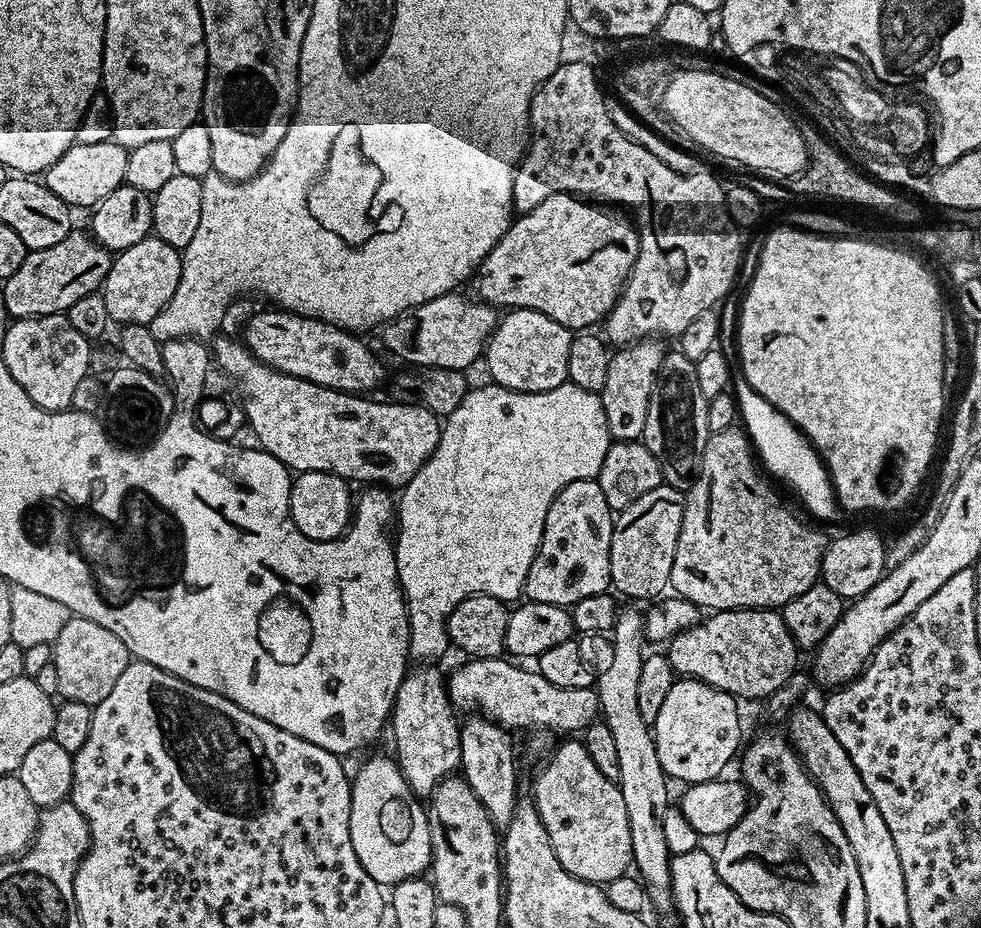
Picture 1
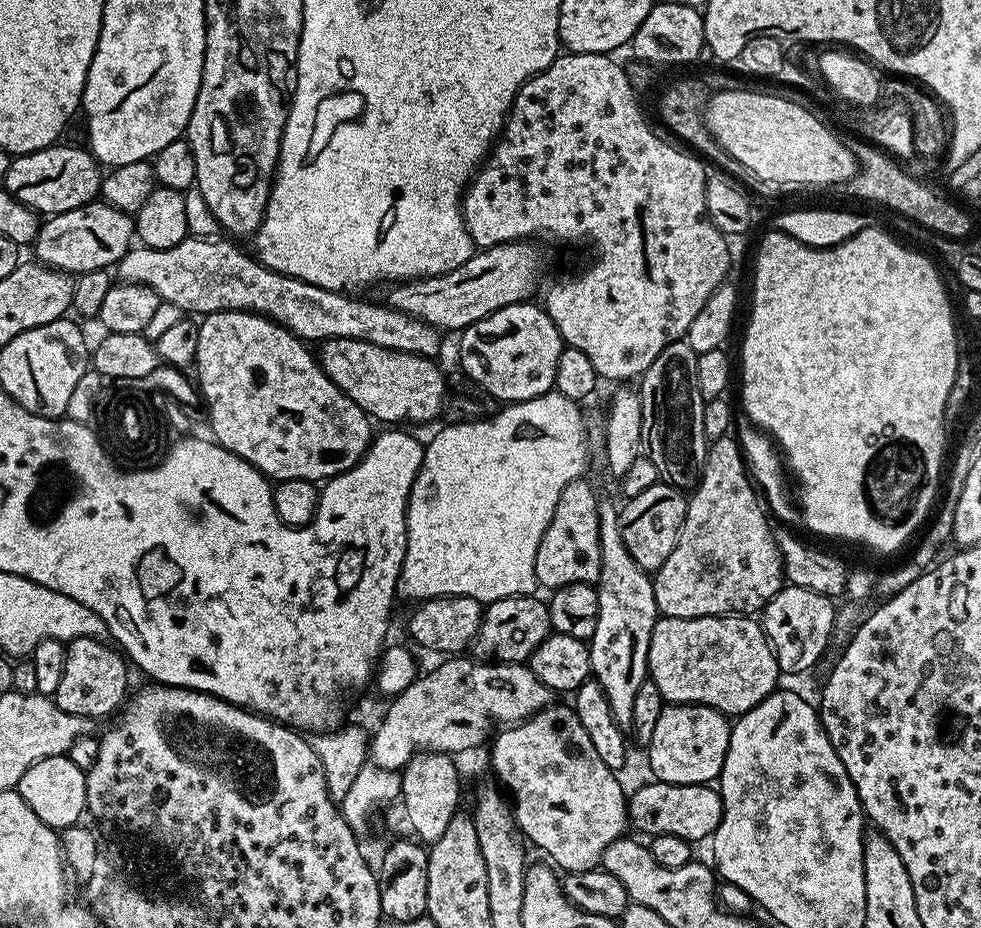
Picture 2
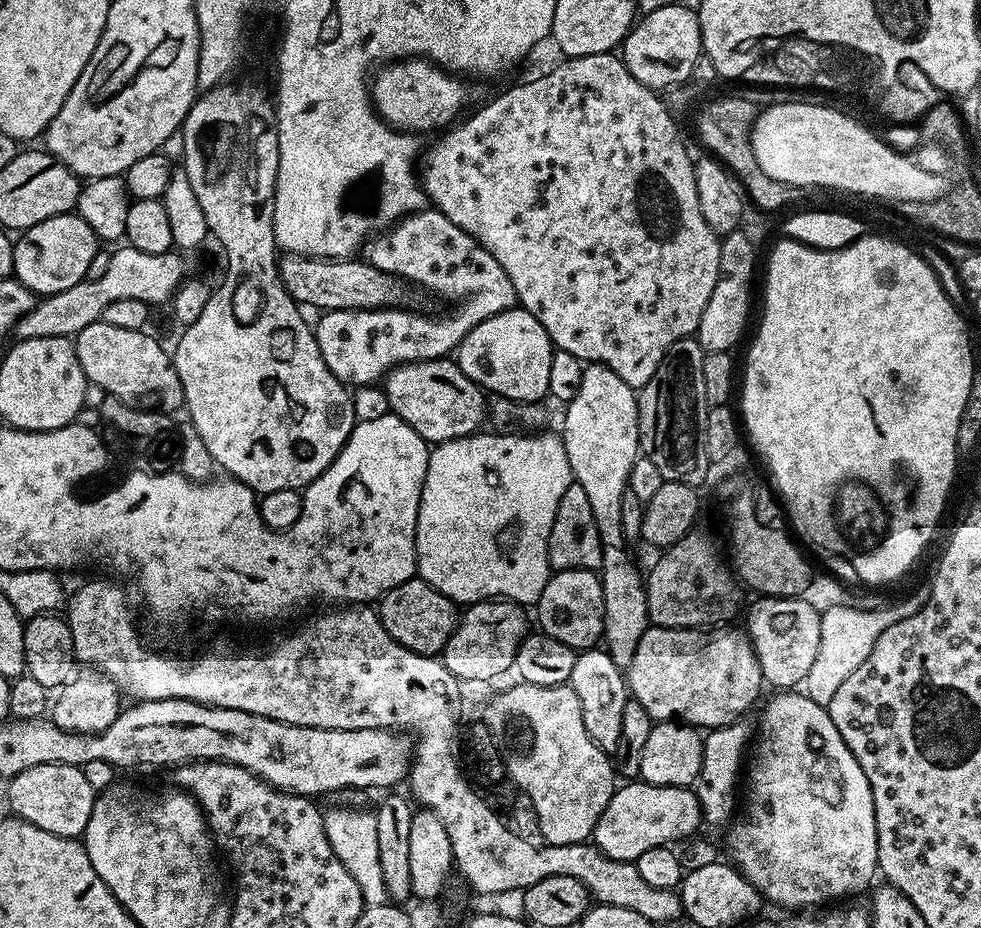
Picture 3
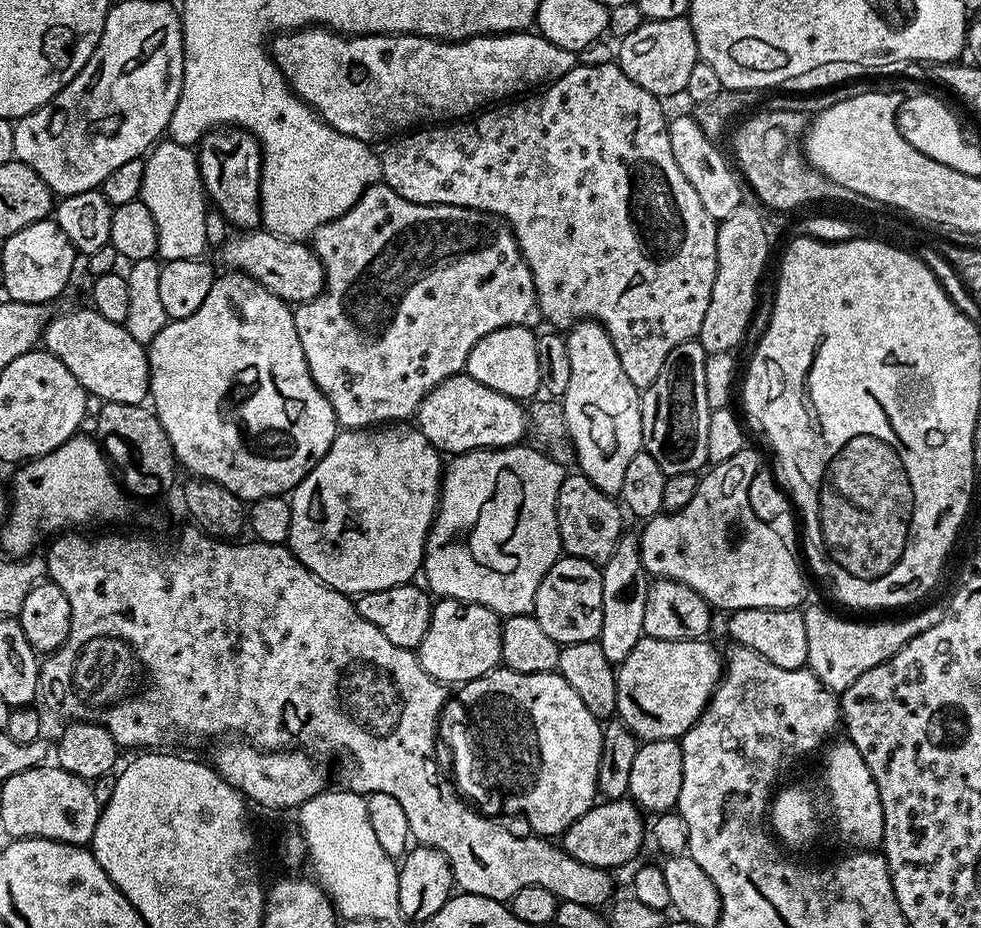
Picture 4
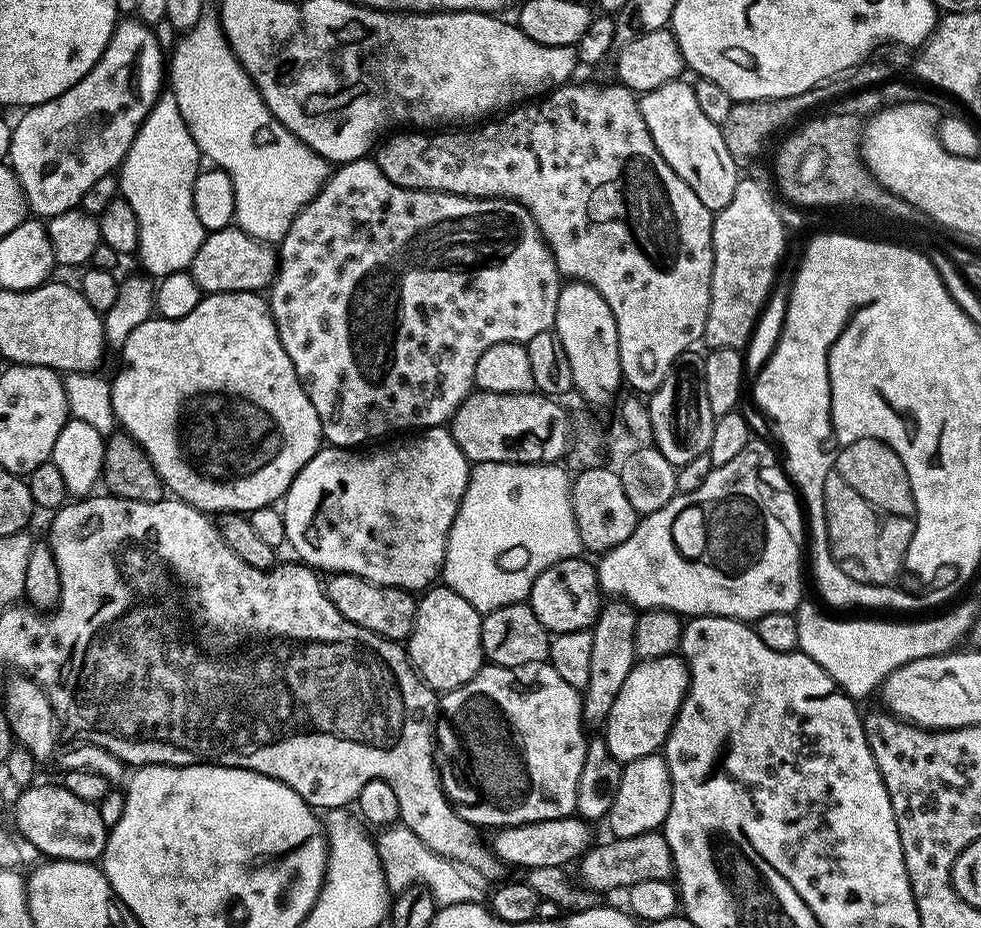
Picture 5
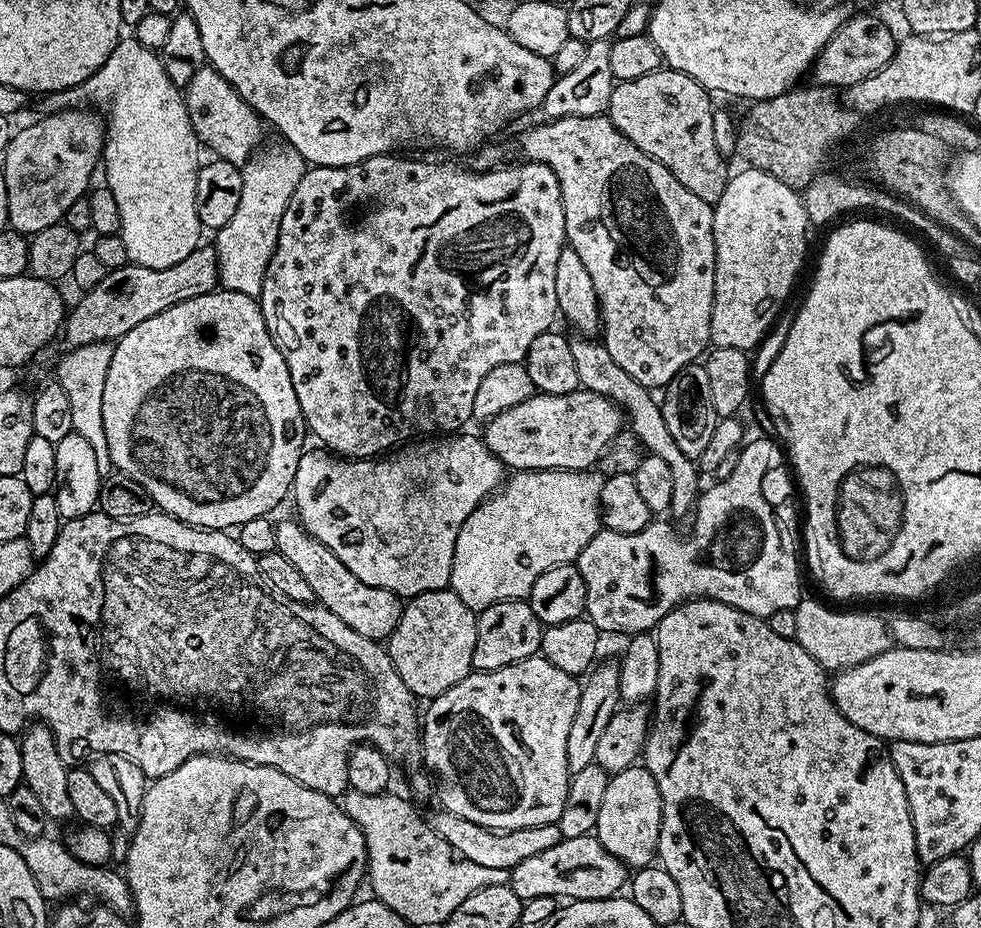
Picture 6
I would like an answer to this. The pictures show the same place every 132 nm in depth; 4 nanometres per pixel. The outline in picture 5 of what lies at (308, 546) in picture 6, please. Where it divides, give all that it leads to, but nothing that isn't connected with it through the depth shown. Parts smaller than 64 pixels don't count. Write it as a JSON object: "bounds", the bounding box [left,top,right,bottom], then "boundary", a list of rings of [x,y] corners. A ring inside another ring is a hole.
{"bounds":[326,572,418,642],"boundary":[[[337,572],[327,577],[326,591],[330,602],[334,602],[338,614],[342,614],[342,618],[346,618],[382,638],[404,642],[414,630],[418,600],[409,589],[391,588],[385,584],[371,584],[370,581],[363,580],[361,576]]]}

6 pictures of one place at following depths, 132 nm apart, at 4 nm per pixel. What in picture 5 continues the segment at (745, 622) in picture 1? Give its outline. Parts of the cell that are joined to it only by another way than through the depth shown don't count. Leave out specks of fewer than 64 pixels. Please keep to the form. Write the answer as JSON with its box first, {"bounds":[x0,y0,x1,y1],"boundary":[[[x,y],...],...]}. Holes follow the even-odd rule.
{"bounds":[602,654,688,760],"boundary":[[[679,654],[640,660],[630,670],[630,674],[626,674],[626,682],[622,682],[622,690],[618,690],[618,698],[614,698],[614,706],[610,706],[610,714],[602,728],[606,746],[610,746],[610,754],[614,754],[616,760],[637,760],[659,753],[663,749],[676,721],[678,710],[688,693],[688,677],[688,663]]]}

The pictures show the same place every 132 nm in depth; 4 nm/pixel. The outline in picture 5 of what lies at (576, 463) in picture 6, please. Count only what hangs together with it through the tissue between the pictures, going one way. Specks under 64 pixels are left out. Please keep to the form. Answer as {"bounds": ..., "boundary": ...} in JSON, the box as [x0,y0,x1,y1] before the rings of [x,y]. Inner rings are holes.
{"bounds":[452,390,573,464],"boundary":[[[474,390],[452,415],[454,442],[472,464],[555,464],[568,455],[573,421],[559,399],[535,390],[522,394],[498,394]]]}

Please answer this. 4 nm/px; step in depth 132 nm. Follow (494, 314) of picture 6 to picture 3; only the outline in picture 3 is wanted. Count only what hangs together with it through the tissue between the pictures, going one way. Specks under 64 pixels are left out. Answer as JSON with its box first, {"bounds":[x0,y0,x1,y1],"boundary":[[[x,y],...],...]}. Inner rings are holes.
{"bounds":[314,210,517,386],"boundary":[[[421,210],[411,213],[392,225],[391,228],[373,235],[363,245],[362,256],[367,263],[378,270],[399,276],[409,285],[421,284],[428,292],[437,292],[448,300],[457,300],[456,309],[449,316],[419,316],[416,312],[407,312],[407,307],[398,308],[363,308],[362,310],[338,310],[324,312],[320,321],[315,321],[314,331],[318,350],[322,350],[322,358],[326,366],[346,386],[352,384],[372,384],[383,381],[384,377],[398,364],[409,364],[419,360],[438,360],[455,353],[462,338],[478,326],[486,318],[507,308],[517,307],[516,291],[506,278],[506,270],[498,266],[494,254],[490,254],[466,230],[454,226],[450,218],[435,210]]]}

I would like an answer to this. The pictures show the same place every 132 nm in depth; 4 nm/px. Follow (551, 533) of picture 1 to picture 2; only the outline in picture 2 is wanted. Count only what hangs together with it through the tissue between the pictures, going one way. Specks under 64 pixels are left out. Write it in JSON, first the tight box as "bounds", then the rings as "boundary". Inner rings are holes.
{"bounds":[534,478,602,590],"boundary":[[[581,478],[570,482],[558,494],[558,506],[554,506],[554,518],[538,542],[538,554],[534,558],[536,583],[541,589],[555,590],[571,584],[595,585],[600,579],[602,550],[600,549],[600,501],[601,497]]]}

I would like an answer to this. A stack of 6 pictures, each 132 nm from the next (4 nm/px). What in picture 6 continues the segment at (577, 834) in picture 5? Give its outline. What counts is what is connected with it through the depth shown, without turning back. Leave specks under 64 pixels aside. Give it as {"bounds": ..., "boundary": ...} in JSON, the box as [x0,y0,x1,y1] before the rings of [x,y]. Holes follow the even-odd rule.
{"bounds":[427,810,562,870],"boundary":[[[437,810],[433,816],[429,815],[427,822],[434,830],[434,834],[438,834],[438,838],[450,842],[450,846],[454,846],[454,850],[458,850],[458,854],[462,854],[462,858],[466,858],[470,862],[478,862],[482,866],[490,866],[494,870],[503,868],[511,870],[526,858],[531,858],[534,854],[541,853],[542,850],[549,850],[562,839],[559,823],[530,826],[513,832],[501,832],[495,828],[478,826],[474,822],[468,821],[467,818],[458,818],[458,814],[443,810]]]}

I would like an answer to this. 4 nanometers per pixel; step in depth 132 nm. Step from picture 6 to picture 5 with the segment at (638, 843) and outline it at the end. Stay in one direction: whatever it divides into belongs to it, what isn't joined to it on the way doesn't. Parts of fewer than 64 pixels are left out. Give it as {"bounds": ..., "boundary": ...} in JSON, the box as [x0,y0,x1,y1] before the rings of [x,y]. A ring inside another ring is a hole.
{"bounds":[606,754,672,837],"boundary":[[[653,754],[637,760],[627,761],[623,765],[622,782],[618,785],[618,794],[614,798],[614,806],[610,806],[610,814],[606,825],[613,837],[623,837],[655,832],[663,825],[666,814],[670,810],[672,783],[670,770],[663,755]]]}

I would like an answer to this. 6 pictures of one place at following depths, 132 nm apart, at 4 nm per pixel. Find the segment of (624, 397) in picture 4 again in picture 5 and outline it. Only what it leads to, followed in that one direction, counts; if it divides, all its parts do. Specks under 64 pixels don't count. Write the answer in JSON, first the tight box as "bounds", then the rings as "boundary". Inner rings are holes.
{"bounds":[554,280,624,404],"boundary":[[[580,280],[565,283],[558,294],[554,331],[562,342],[562,350],[566,350],[566,358],[570,358],[575,391],[580,391],[592,404],[610,403],[612,395],[622,388],[624,371],[620,365],[618,326],[606,298],[594,286]]]}

